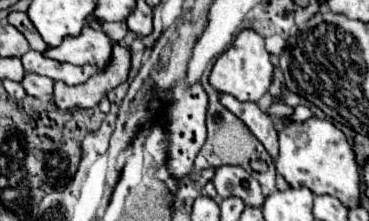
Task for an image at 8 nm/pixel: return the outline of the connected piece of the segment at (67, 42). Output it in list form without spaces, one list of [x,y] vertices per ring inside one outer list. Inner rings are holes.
[[[85,26],[79,36],[65,36],[63,42],[55,48],[43,52],[43,56],[69,62],[69,64],[93,64],[97,68],[105,68],[111,58],[111,42],[105,32],[95,32],[93,28]]]

